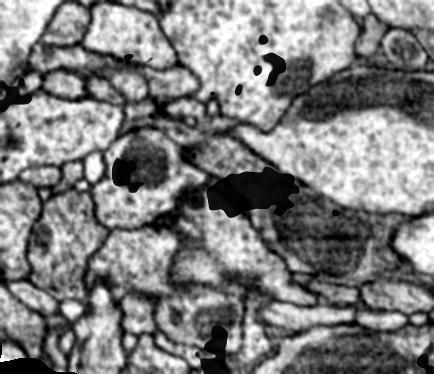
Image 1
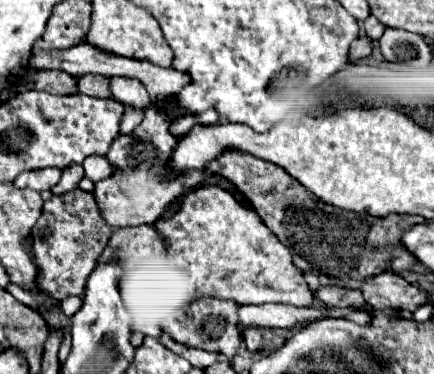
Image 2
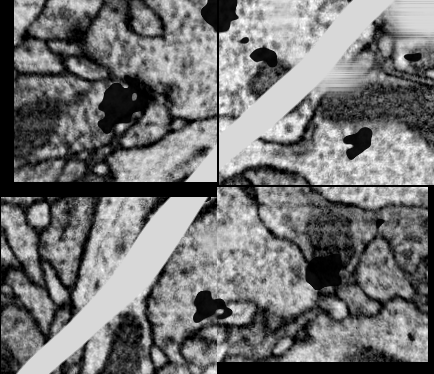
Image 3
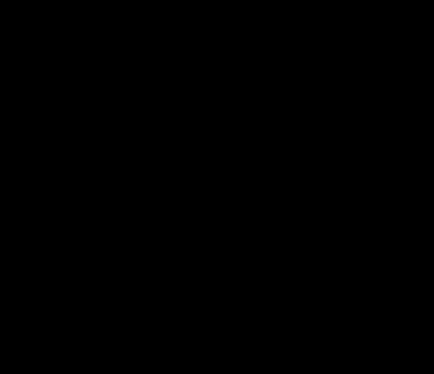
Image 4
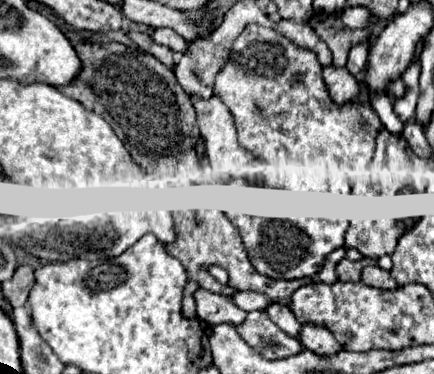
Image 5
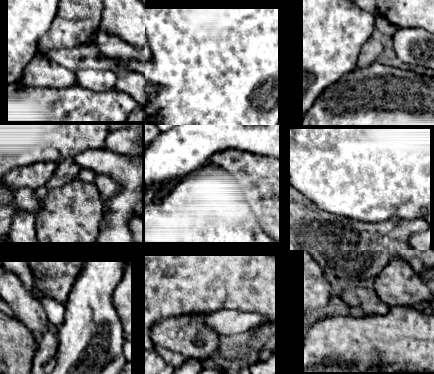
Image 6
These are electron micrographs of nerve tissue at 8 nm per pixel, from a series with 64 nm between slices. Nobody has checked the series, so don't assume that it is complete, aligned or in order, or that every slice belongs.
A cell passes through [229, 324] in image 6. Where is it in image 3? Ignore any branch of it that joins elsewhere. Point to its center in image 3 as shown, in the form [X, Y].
[243, 313]

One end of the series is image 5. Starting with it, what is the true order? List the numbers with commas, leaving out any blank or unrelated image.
5, 1, 2, 6, 3

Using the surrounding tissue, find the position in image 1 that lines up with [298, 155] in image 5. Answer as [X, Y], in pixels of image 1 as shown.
[148, 245]

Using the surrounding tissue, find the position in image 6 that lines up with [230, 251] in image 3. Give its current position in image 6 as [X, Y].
[214, 262]

